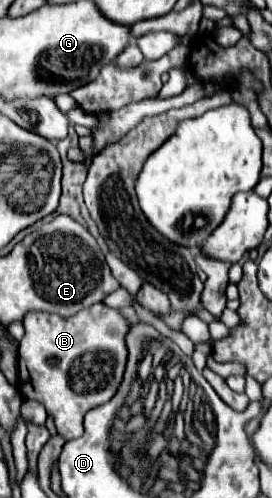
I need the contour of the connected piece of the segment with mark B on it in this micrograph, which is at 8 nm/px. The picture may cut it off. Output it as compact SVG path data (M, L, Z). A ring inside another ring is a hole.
M97 303L71 317L29 311L23 317L23 327L25 335L19 343L19 391L25 399L39 401L47 409L57 433L65 441L81 437L85 413L107 403L123 381L129 355L125 337L131 323L121 311ZM27 379L31 387L27 387Z

